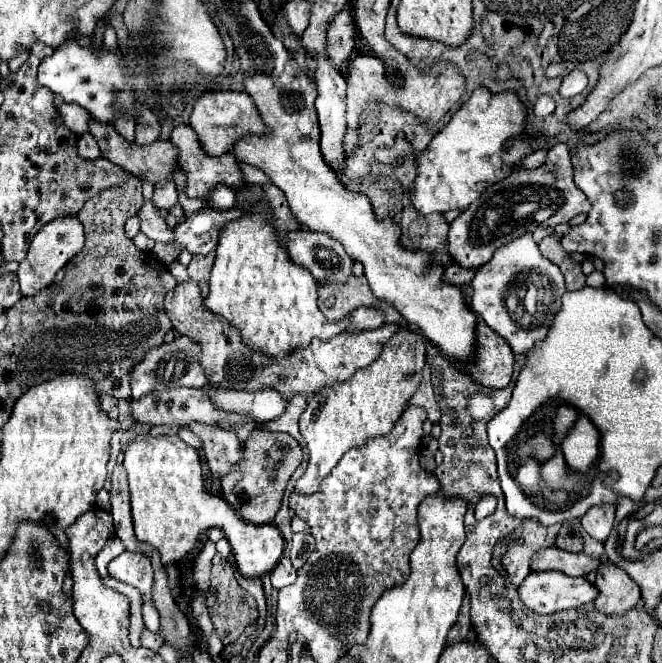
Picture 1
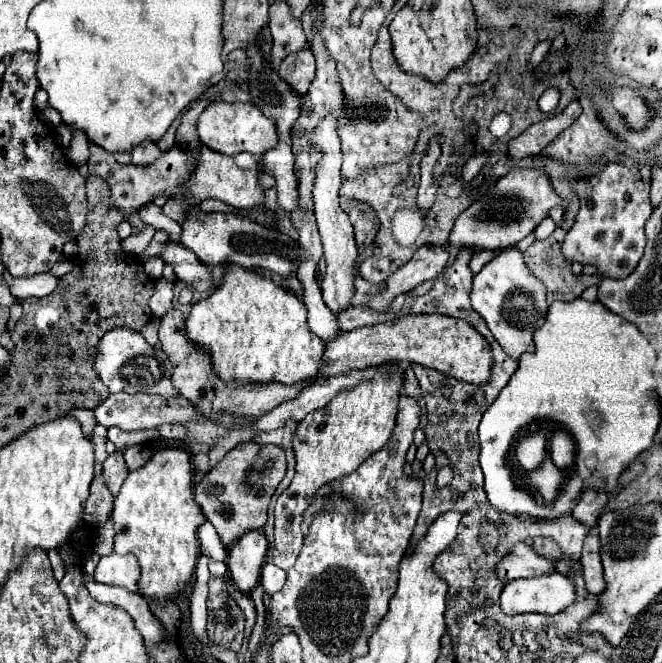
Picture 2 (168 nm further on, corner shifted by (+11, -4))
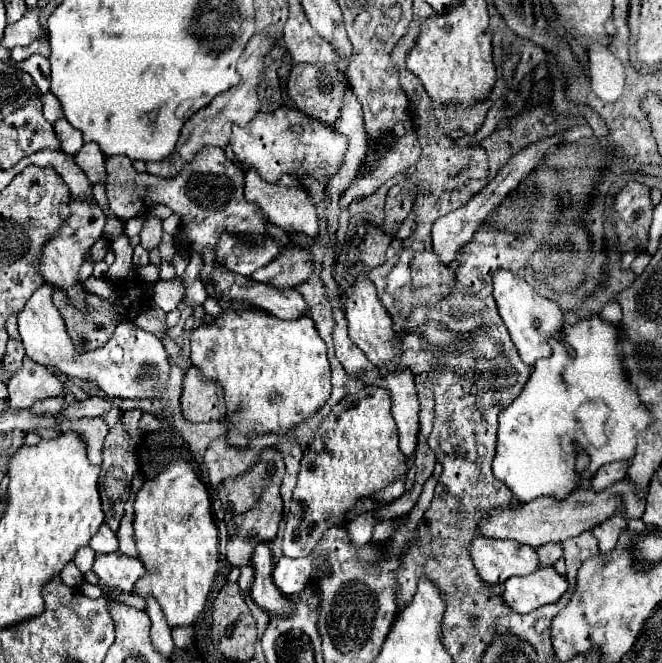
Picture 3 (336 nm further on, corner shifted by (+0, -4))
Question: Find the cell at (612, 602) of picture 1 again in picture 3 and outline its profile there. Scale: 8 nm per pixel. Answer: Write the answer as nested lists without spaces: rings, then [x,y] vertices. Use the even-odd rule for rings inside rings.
[[[611,516],[611,520],[605,520],[603,524],[595,526],[593,528],[593,536],[597,538],[599,542],[599,552],[603,556],[611,554],[617,546],[617,538],[619,538],[619,532],[627,526],[627,520],[623,520],[623,516]]]

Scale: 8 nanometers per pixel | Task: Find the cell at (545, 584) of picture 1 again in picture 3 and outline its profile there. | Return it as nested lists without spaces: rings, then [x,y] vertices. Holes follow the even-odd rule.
[[[539,568],[527,576],[515,576],[503,584],[503,600],[511,610],[527,614],[545,604],[557,602],[569,588],[565,576],[555,568]]]

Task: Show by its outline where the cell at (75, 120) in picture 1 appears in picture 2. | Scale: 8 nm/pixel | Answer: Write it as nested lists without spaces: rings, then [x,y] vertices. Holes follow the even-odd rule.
[[[74,132],[72,144],[70,144],[70,150],[68,150],[68,160],[74,166],[80,166],[80,164],[86,164],[88,156],[90,156],[90,152],[88,152],[88,140],[84,138],[82,132]]]

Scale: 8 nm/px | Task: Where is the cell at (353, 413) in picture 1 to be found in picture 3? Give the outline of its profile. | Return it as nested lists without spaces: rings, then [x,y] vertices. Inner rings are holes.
[[[363,386],[359,392],[345,396],[337,406],[331,408],[329,416],[321,422],[313,442],[303,452],[301,458],[301,470],[299,480],[293,490],[293,500],[289,506],[289,516],[285,524],[283,534],[283,554],[287,558],[305,558],[311,554],[313,544],[317,544],[323,536],[323,532],[329,526],[343,526],[345,514],[355,506],[359,498],[365,498],[389,482],[393,482],[397,476],[405,474],[407,464],[403,460],[403,454],[399,450],[399,432],[397,424],[391,414],[393,400],[387,388],[383,386]]]

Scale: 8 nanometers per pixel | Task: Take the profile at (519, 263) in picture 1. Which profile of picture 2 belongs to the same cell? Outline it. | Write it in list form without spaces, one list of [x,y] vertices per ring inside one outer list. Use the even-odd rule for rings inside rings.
[[[508,248],[490,260],[476,276],[472,288],[472,306],[486,320],[490,332],[500,342],[510,358],[520,358],[524,352],[534,352],[532,334],[544,324],[548,304],[544,284],[532,276],[522,260],[522,252]]]

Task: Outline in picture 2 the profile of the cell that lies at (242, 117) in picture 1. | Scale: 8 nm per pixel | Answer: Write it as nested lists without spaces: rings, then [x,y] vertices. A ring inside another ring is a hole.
[[[216,100],[206,106],[206,110],[200,114],[198,120],[198,134],[202,144],[212,148],[214,152],[234,156],[240,152],[262,156],[266,150],[274,148],[278,142],[276,136],[276,122],[268,116],[264,116],[254,104],[226,104],[222,100]]]

